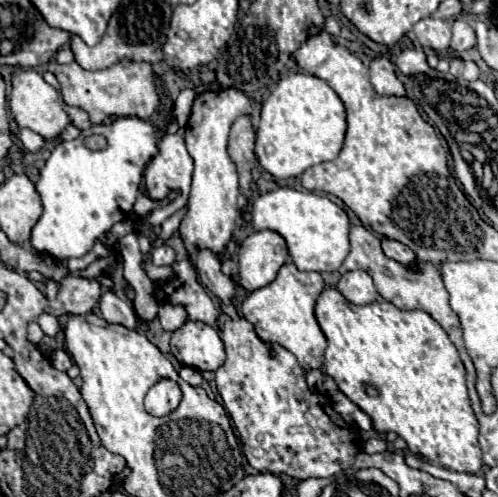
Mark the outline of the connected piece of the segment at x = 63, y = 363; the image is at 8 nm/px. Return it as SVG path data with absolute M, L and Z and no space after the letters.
M64 350L52 352L50 360L52 360L52 366L54 366L56 370L60 370L60 372L66 372L66 370L72 366L72 360L70 360L70 356L68 356Z

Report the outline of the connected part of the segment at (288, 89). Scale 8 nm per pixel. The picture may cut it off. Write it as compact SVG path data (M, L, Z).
M290 74L278 82L262 104L256 130L256 158L276 178L296 178L306 168L334 160L342 148L346 112L338 94L320 78Z

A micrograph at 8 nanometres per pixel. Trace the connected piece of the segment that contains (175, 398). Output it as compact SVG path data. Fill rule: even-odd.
M162 378L146 394L148 414L152 414L152 416L168 416L178 408L180 400L182 400L182 390L180 390L178 382Z

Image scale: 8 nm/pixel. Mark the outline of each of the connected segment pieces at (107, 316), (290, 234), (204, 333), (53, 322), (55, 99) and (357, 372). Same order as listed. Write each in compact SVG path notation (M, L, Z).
M114 292L102 294L102 298L100 298L100 314L102 314L102 318L106 322L122 324L122 326L132 328L132 330L138 324L138 316L136 316L136 310L132 308L132 304L124 302Z
M276 188L252 198L252 228L278 232L288 246L292 262L298 270L334 272L348 254L348 214L328 196L316 192L300 192L296 188Z
M186 320L182 328L172 332L170 350L176 360L198 372L218 370L224 362L224 344L214 326Z
M40 314L38 324L40 324L42 332L48 334L48 336L56 336L56 332L60 330L60 324L58 324L56 316L52 316L52 314Z
M26 68L26 70L20 70L18 74L12 74L10 82L12 82L12 90L10 90L8 104L10 104L10 114L16 120L16 124L20 128L30 128L30 130L42 134L46 140L58 138L60 132L70 124L68 114L60 106L62 98L58 94L58 90L54 86L50 86L48 82L44 82L44 78L32 68Z
M326 288L316 300L316 320L328 338L328 348L324 352L326 374L334 378L338 388L372 418L378 432L396 432L406 440L410 452L448 470L476 474L482 468L478 420L468 400L464 364L448 334L428 312L400 310L388 300L356 306L336 288Z

